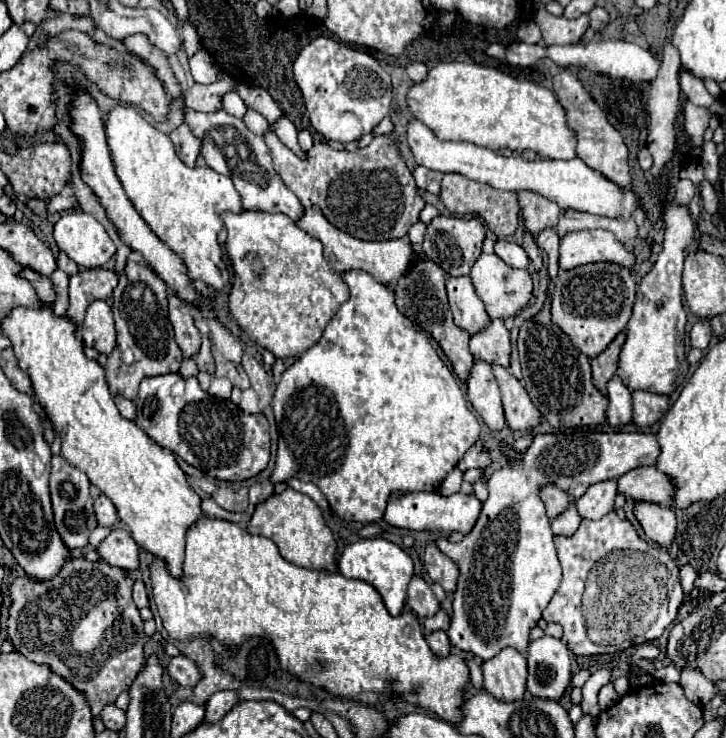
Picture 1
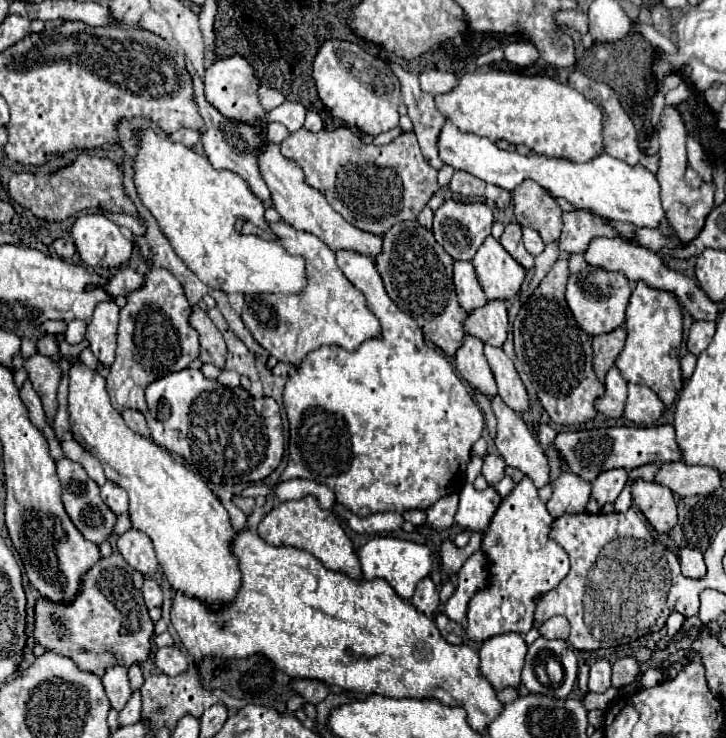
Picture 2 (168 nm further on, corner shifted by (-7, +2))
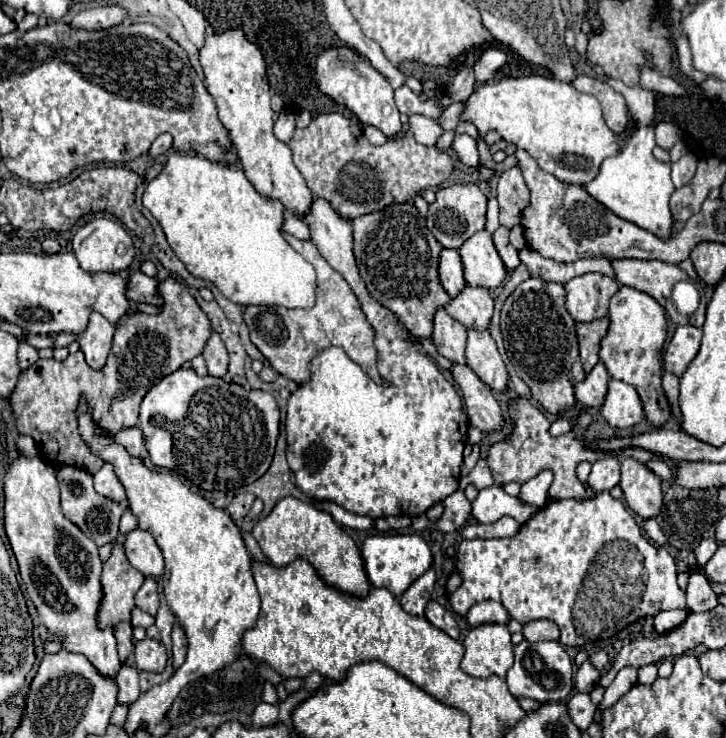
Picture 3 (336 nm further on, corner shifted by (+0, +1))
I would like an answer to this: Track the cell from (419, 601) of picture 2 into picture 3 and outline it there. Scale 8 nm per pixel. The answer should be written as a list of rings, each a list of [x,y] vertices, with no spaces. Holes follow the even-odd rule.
[[[431,568],[419,580],[415,580],[399,600],[403,610],[413,616],[423,618],[423,612],[431,600],[431,592],[433,592],[436,579],[436,572],[434,568]]]

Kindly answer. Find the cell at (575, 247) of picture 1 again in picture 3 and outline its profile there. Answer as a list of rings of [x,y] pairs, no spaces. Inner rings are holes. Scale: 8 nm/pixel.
[[[621,258],[621,260],[611,260],[611,266],[615,270],[615,278],[619,284],[623,286],[631,286],[631,288],[637,288],[649,296],[653,296],[665,310],[667,314],[671,316],[671,320],[675,324],[693,324],[693,326],[703,326],[705,322],[705,308],[707,308],[707,300],[705,300],[705,294],[703,294],[703,288],[697,284],[699,292],[701,292],[701,304],[697,308],[695,314],[691,316],[681,316],[677,310],[675,310],[675,304],[671,300],[671,288],[673,284],[677,284],[679,280],[687,280],[687,282],[693,282],[679,266],[675,264],[667,264],[667,262],[661,262],[661,260],[631,260],[631,258]]]

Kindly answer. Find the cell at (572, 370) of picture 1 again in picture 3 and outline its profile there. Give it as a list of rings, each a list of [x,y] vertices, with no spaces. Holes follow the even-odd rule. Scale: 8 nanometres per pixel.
[[[529,278],[505,300],[501,310],[505,352],[511,356],[517,376],[531,388],[533,400],[547,414],[559,416],[575,406],[575,384],[585,380],[579,360],[575,320],[565,310],[565,288],[559,282]]]

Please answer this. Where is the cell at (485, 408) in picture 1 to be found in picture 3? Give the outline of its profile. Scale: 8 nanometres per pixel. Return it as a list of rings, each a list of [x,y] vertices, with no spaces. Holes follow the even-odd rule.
[[[439,308],[433,320],[433,344],[437,352],[449,358],[453,364],[467,364],[465,346],[467,346],[467,328],[453,320],[445,308]]]

